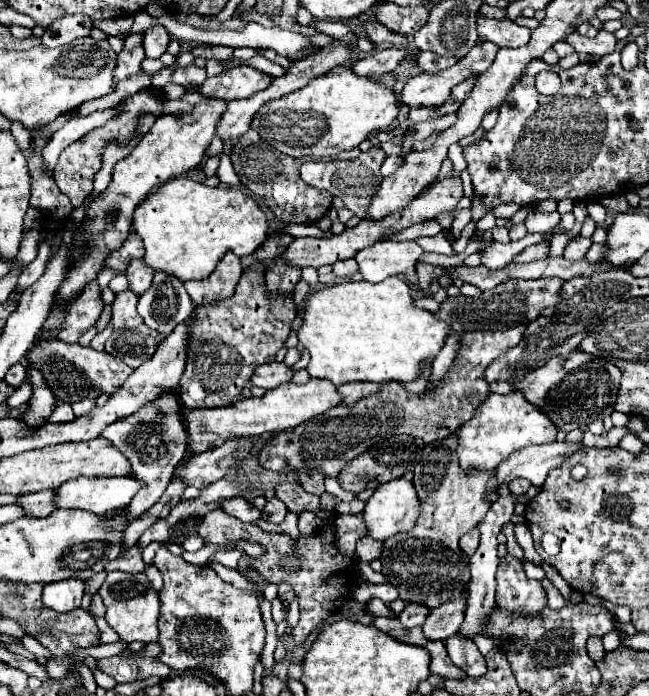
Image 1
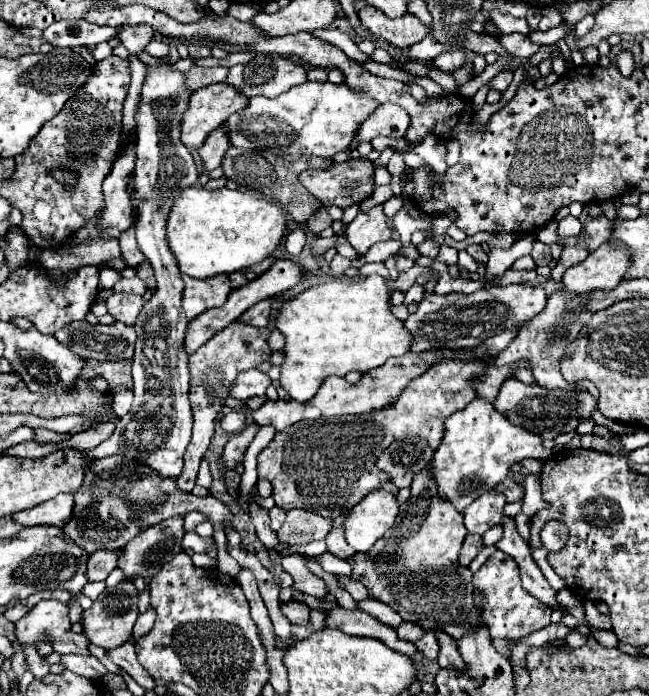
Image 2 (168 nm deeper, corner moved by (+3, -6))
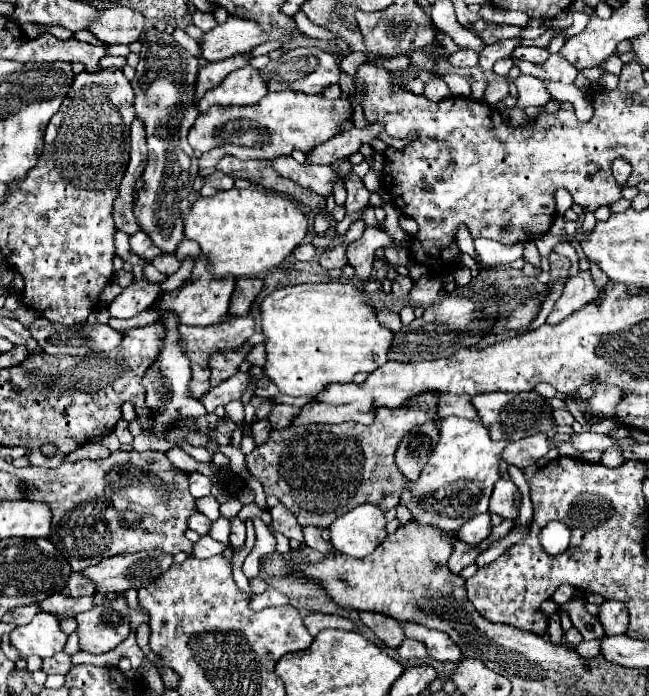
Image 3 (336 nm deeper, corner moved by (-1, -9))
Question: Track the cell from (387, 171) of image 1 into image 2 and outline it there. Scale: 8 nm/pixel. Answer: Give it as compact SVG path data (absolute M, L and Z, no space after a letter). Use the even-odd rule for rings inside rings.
M389 185L376 186L373 194L360 204L360 210L367 212L367 210L370 210L373 206L386 202L393 195Z

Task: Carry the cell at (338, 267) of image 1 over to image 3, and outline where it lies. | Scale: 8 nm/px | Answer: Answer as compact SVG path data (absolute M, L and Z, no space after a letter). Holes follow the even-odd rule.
M337 245L333 249L325 249L319 257L319 263L323 269L341 269L347 265L345 259L345 245Z

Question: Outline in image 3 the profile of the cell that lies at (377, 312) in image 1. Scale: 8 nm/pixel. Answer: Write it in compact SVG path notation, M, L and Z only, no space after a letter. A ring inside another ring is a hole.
M329 281L329 283L305 283L305 285L295 285L295 287L285 287L285 289L279 289L279 291L273 291L269 293L261 305L259 305L259 311L261 311L261 329L263 329L263 335L265 335L265 351L267 351L267 361L263 365L263 373L269 381L273 381L277 385L277 389L285 395L291 395L291 397L303 397L303 395L317 395L319 391L325 389L325 385L329 383L351 383L353 375L363 371L363 373L373 373L377 367L381 367L383 363L387 363L387 351L389 351L389 345L391 345L391 339L393 339L393 333L387 331L379 321L377 321L377 311L367 305L365 301L367 297L367 291L363 291L361 287L355 287L351 283L337 283L337 281Z

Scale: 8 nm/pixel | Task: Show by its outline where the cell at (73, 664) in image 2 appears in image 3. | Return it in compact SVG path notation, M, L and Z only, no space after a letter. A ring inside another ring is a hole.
M67 653L53 655L49 659L43 659L43 663L41 663L41 671L47 675L53 675L53 673L65 675L69 669L71 669L71 657Z

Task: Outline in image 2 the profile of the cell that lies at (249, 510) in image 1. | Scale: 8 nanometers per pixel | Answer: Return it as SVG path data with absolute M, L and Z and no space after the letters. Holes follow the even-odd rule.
M107 456L95 460L91 468L87 468L87 476L83 480L83 488L75 494L75 516L71 524L63 530L65 534L93 554L99 548L119 548L133 540L143 528L159 524L171 516L185 516L191 510L203 512L209 522L213 524L214 534L218 548L218 570L233 578L240 571L236 560L227 552L227 537L222 527L222 522L231 520L233 512L227 504L217 500L215 496L193 496L185 492L175 492L175 480L155 480L151 476L151 468L143 468L139 460L127 460L125 456Z

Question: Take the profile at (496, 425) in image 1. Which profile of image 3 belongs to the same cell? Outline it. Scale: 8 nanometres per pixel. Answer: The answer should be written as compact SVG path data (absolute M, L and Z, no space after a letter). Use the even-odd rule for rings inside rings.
M461 417L443 419L441 421L441 437L435 445L435 451L431 453L419 479L407 481L399 503L403 503L411 511L411 517L417 519L419 523L425 523L429 527L437 527L441 531L457 531L467 519L489 511L491 489L495 485L495 479L499 479L501 451L505 449L507 443L509 441L491 441L487 435L487 429L477 419L475 421L461 419Z

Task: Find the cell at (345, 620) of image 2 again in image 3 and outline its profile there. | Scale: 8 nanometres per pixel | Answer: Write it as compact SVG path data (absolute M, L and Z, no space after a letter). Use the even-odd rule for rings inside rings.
M309 613L303 617L303 625L307 631L315 637L323 629L343 629L343 631L355 631L355 625L351 619L337 617L337 615L323 615L323 613Z

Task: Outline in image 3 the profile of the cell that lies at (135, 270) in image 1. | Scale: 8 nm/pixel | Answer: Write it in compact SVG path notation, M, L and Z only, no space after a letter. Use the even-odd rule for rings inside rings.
M163 253L163 255L157 255L153 261L151 261L161 273L165 273L165 275L173 275L179 267L181 267L181 261L177 259L177 255L175 253Z

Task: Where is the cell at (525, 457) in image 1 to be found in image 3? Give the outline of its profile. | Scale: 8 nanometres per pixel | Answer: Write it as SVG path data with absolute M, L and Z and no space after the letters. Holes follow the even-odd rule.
M483 513L483 515L475 515L475 519L469 519L467 523L463 523L463 527L459 527L457 535L463 543L467 545L481 545L483 541L487 541L491 533L491 519L489 519L489 513Z

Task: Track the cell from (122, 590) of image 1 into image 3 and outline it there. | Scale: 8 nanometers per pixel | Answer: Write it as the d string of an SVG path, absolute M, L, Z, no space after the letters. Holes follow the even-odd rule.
M125 597L93 607L89 611L81 611L75 615L75 621L81 651L93 655L115 649L131 633L129 607Z

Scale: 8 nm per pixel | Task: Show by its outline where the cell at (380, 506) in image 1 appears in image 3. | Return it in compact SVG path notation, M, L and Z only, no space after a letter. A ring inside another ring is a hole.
M369 503L337 517L329 527L329 541L333 549L357 559L369 555L385 537L385 515L379 507Z

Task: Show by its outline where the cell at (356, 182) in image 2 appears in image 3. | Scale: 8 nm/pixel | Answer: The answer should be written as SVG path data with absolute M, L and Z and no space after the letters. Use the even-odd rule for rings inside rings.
M277 157L273 161L273 169L279 171L281 177L307 187L321 197L331 195L333 183L337 181L337 173L329 165L301 165L293 157Z

